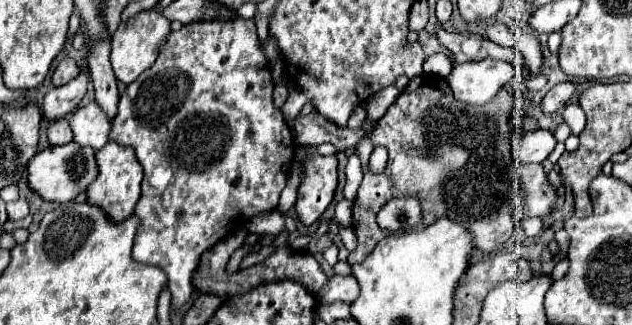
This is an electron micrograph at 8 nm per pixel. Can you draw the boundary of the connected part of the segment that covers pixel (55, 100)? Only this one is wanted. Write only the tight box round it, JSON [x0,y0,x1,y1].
[43,54,89,122]

